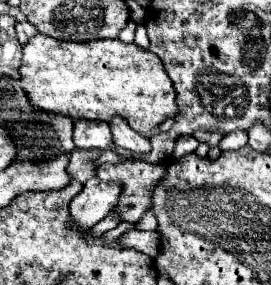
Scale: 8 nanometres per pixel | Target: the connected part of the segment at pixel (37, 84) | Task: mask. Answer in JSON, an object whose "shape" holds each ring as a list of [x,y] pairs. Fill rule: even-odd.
{"shape":[[[36,34],[24,46],[20,76],[24,92],[40,110],[72,116],[74,120],[110,120],[112,116],[122,116],[142,136],[152,136],[164,120],[174,118],[178,112],[176,90],[164,72],[162,60],[138,44],[126,44],[118,38],[60,42]]]}

